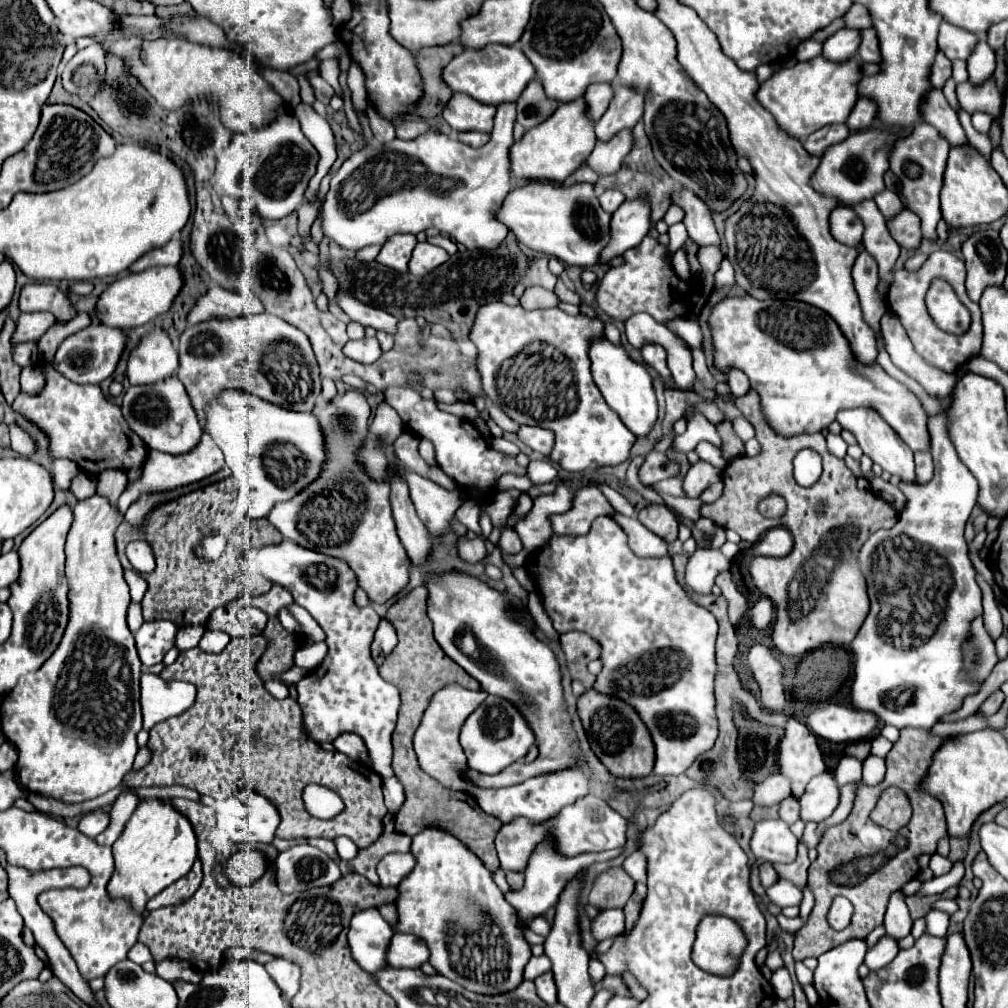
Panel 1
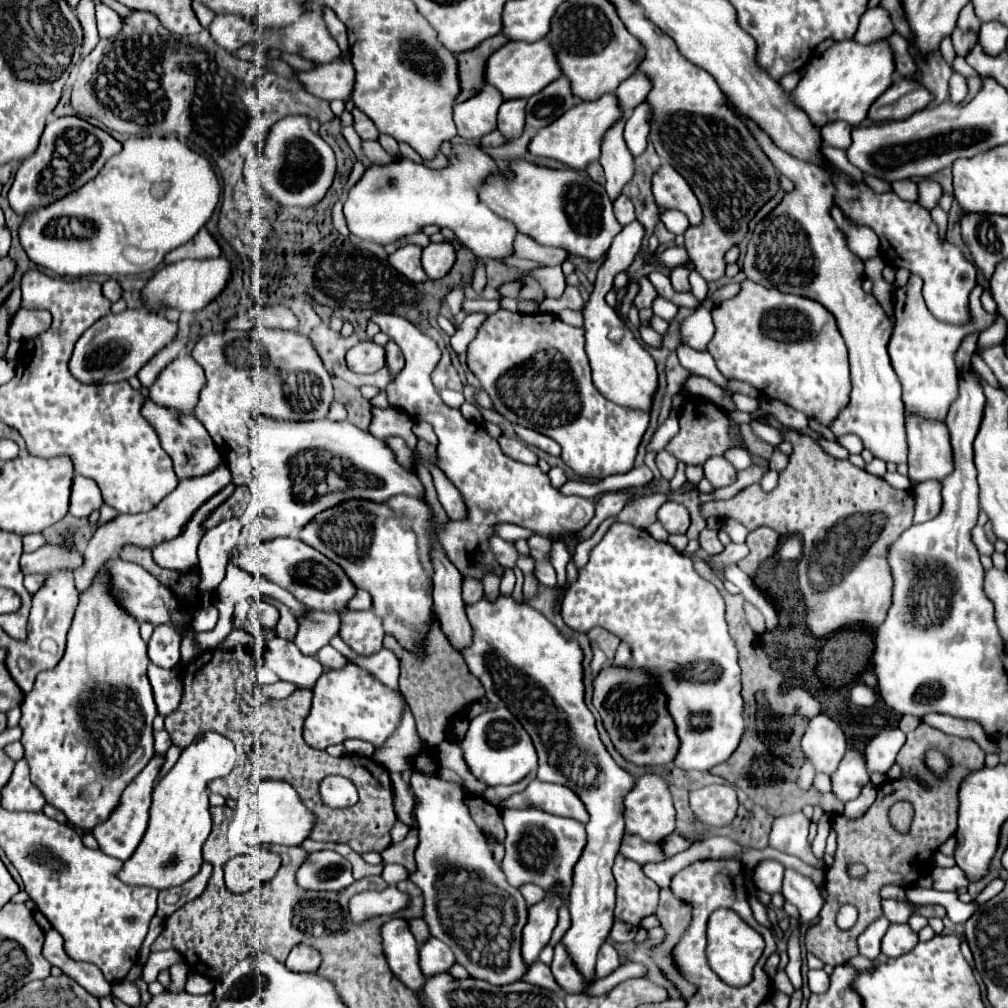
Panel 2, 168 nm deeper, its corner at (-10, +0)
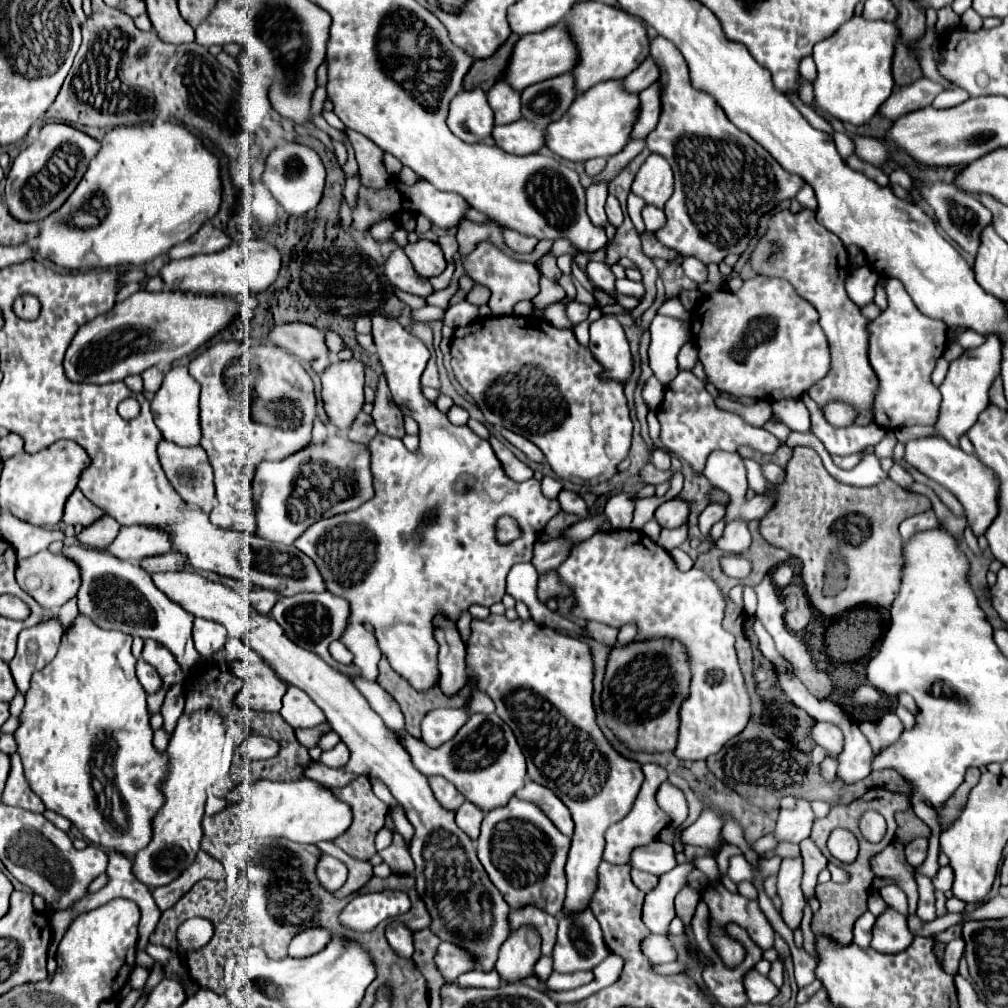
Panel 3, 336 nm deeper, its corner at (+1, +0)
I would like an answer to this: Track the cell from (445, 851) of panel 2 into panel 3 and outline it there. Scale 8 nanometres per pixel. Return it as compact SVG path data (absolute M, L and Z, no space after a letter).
M194 572L152 574L152 580L170 600L182 604L190 614L214 620L228 630L228 636L248 642L280 674L280 678L302 688L320 706L332 730L340 732L352 756L350 762L338 770L314 770L312 766L306 766L306 776L310 780L320 780L322 784L336 788L348 784L356 774L364 774L368 778L378 776L390 788L392 796L404 806L406 818L414 826L410 856L416 864L416 890L422 896L432 918L428 926L430 932L434 932L440 940L454 942L468 954L472 954L478 970L494 970L498 950L510 934L510 906L478 862L476 848L468 834L458 828L454 812L446 810L434 798L426 776L412 768L406 748L392 736L382 718L370 708L368 700L358 692L348 676L328 666L314 652L308 652L288 640L274 618L258 614L252 604L248 604L246 596L240 596L222 584L210 582Z

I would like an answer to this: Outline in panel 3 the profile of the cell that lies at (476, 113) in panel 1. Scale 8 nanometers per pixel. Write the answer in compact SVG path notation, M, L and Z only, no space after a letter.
M480 88L456 94L450 102L446 124L454 136L470 144L488 138L494 128L494 116L486 94Z

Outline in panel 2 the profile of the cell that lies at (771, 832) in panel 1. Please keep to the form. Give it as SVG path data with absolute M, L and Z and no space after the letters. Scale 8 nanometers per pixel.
M795 812L795 814L775 818L773 830L771 830L771 836L769 836L769 846L777 848L785 854L799 856L803 862L807 862L811 866L823 868L825 864L821 864L813 856L811 846L807 846L809 824L811 824L811 820L803 812Z

